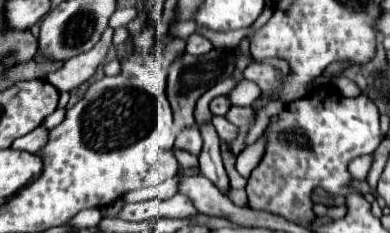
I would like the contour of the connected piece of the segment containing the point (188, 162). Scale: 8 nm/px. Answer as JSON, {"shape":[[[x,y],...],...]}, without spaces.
{"shape":[[[173,147],[173,152],[181,168],[199,168],[199,162],[195,156],[191,156],[187,152],[179,152],[179,149],[175,147]]]}

